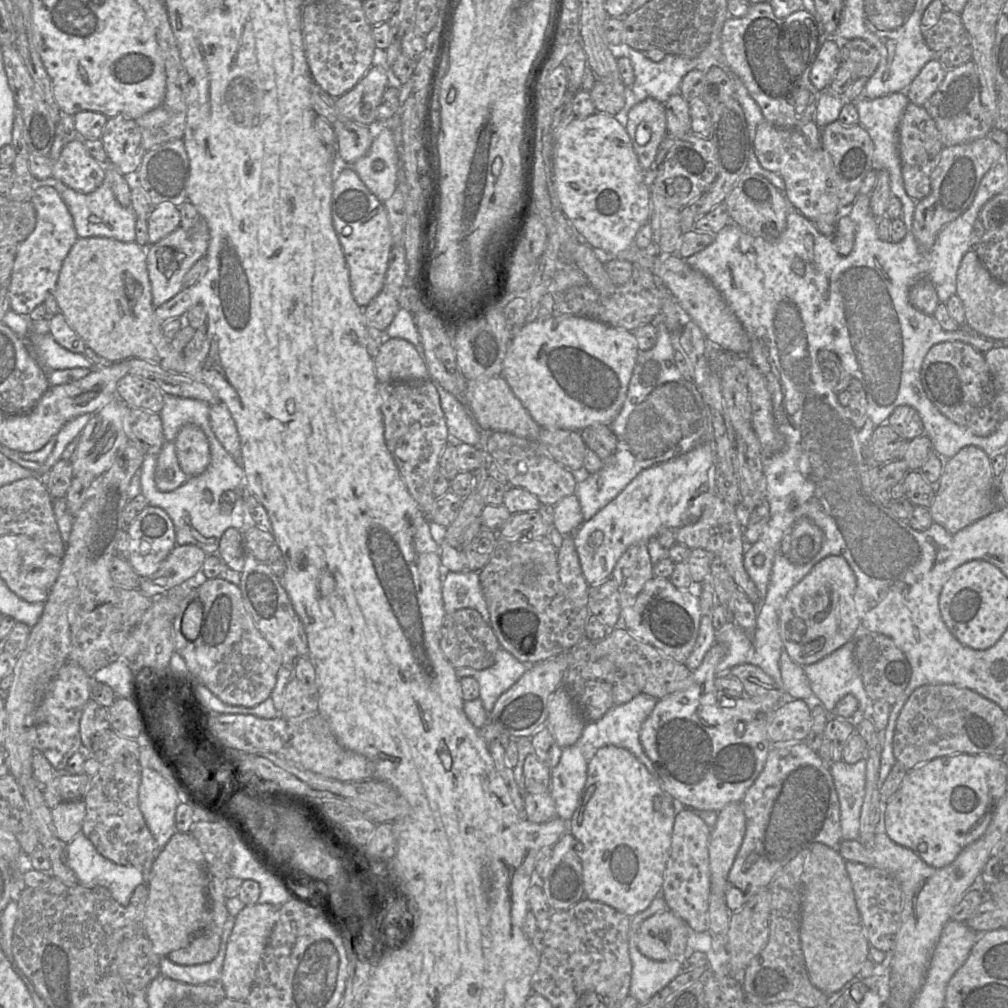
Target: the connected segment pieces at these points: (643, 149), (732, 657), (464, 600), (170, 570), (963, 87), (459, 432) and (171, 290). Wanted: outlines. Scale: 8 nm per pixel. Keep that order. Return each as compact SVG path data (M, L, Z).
M653 98L633 102L627 115L626 130L641 168L645 172L650 171L659 146L667 135L664 104Z
M731 618L715 631L715 642L726 647L724 658L715 668L716 676L739 664L750 662L753 646L752 635L740 628Z
M448 571L442 582L442 598L446 614L472 608L477 610L484 621L490 624L490 613L480 586L479 572Z
M193 544L176 545L155 573L140 577L138 589L150 599L156 599L189 578L200 577L206 556Z
M972 60L956 68L947 69L944 80L924 107L935 121L944 147L988 136L994 128L994 117L980 100L979 75Z
M435 385L446 420L449 442L455 447L458 444L468 444L474 447L481 445L481 431L466 406L442 386Z
M200 219L194 227L178 227L158 242L146 247L146 267L154 308L167 302L183 289L184 276L199 259L205 257L209 239L207 224Z

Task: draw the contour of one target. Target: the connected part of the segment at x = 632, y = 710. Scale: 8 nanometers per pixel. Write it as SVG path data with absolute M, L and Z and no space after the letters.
M639 693L631 701L614 705L598 721L586 723L580 738L571 746L563 748L558 764L551 769L550 793L555 801L557 814L569 821L582 802L587 780L588 763L603 746L616 745L632 752L647 768L655 780L663 787L663 781L640 741L640 729L657 703L657 699L648 694Z

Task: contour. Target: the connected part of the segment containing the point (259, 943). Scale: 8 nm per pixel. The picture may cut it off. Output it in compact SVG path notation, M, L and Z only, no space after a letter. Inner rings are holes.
M255 903L245 906L237 916L228 938L220 976L225 995L228 998L245 1001L251 991L256 970L267 945L269 936L278 919L279 907Z

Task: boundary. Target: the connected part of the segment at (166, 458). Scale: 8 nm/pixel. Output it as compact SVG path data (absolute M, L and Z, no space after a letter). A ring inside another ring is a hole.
M174 441L165 442L156 457L156 487L162 492L173 491L187 479L188 476L179 466Z

